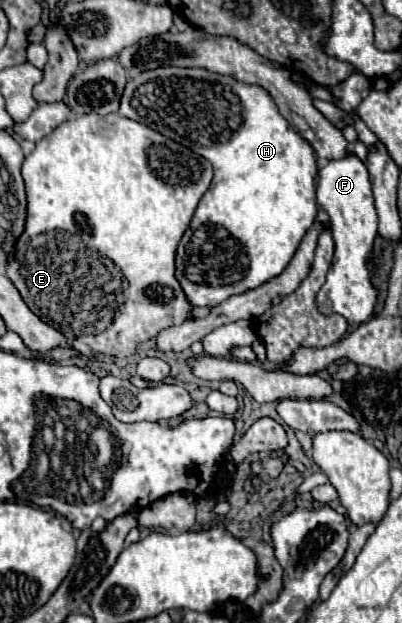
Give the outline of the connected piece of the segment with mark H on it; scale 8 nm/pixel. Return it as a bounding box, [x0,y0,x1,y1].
[119,66,319,308]

